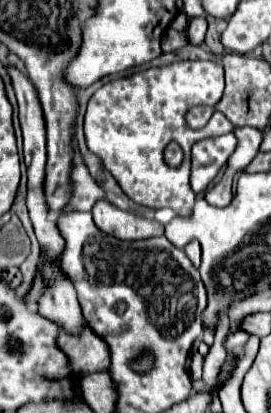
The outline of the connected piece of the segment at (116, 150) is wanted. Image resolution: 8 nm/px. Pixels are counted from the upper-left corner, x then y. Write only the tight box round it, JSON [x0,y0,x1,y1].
[83,61,233,215]

